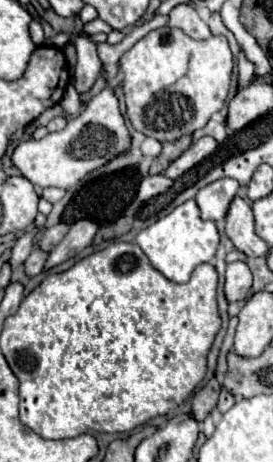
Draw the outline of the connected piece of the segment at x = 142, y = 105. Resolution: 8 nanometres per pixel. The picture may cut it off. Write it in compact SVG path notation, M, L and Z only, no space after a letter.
M162 26L140 38L122 58L122 88L130 124L160 142L176 140L204 128L210 116L222 110L232 74L232 52L224 36L194 40L178 28Z

